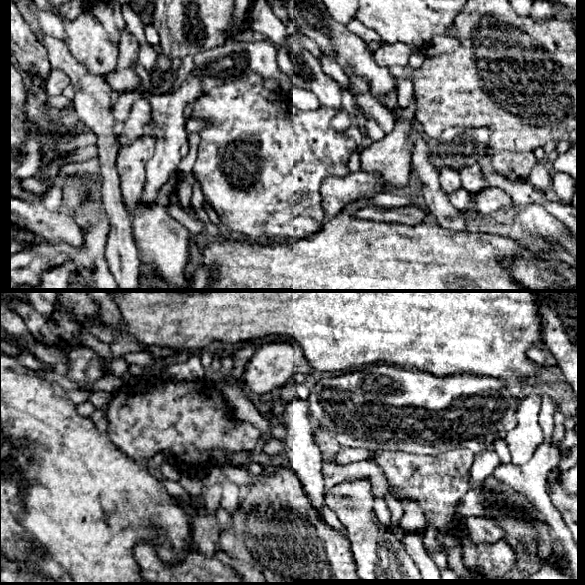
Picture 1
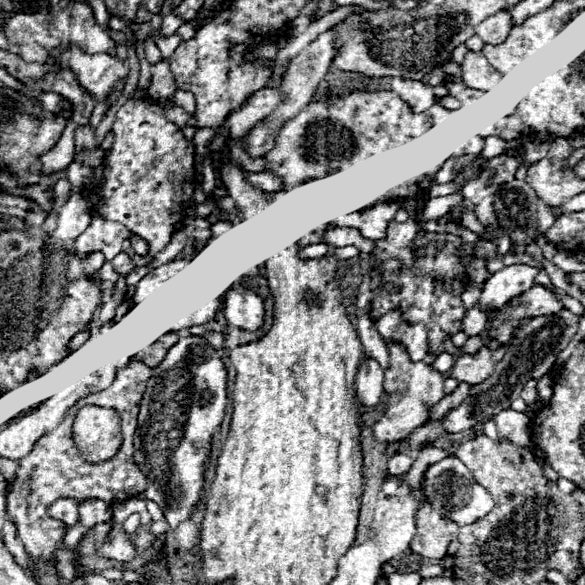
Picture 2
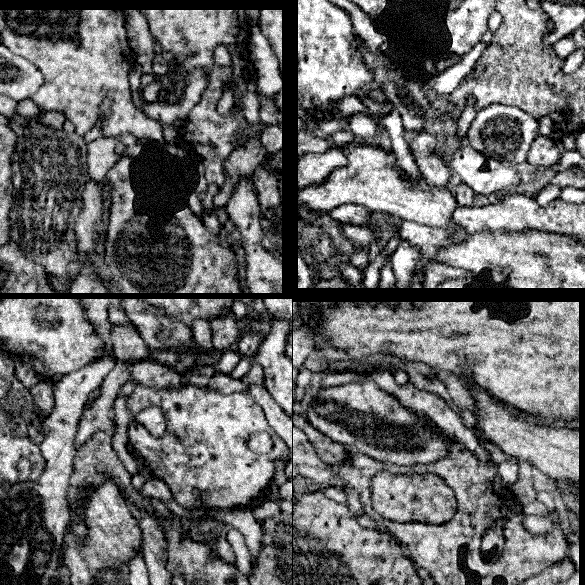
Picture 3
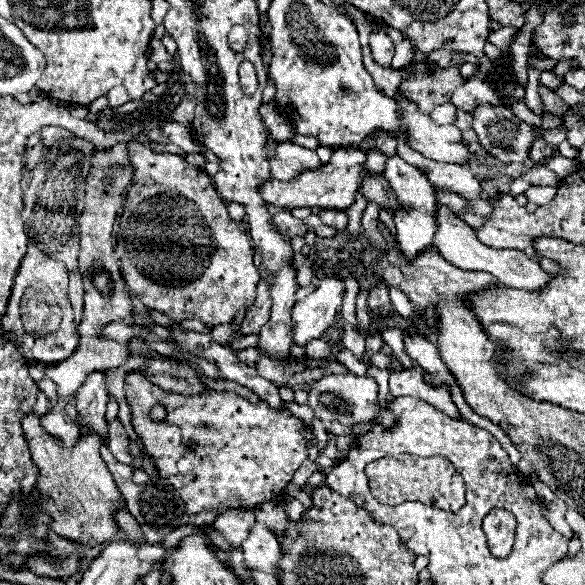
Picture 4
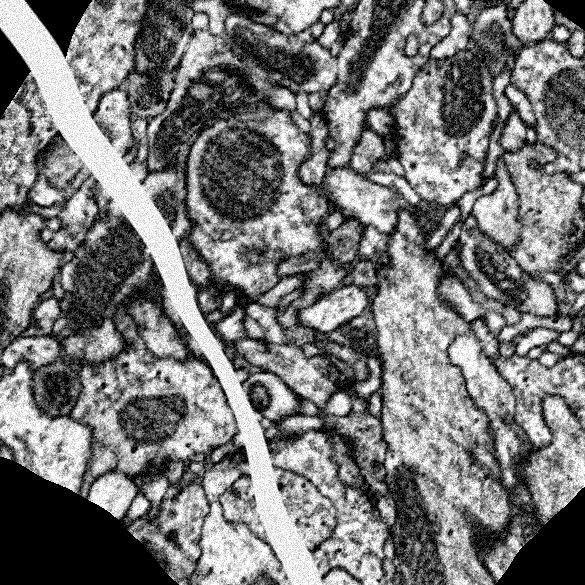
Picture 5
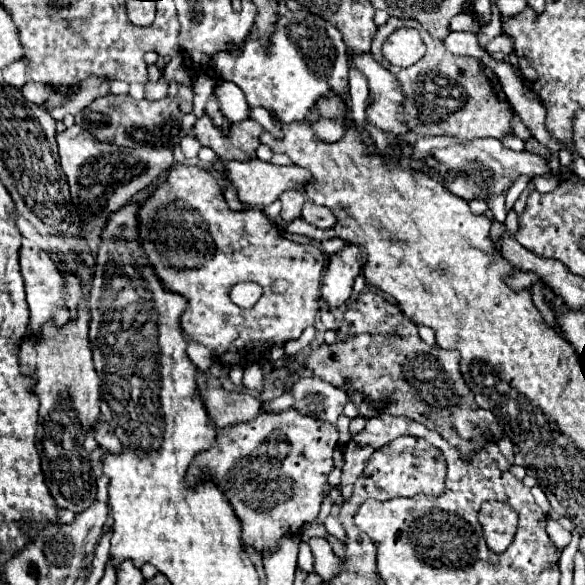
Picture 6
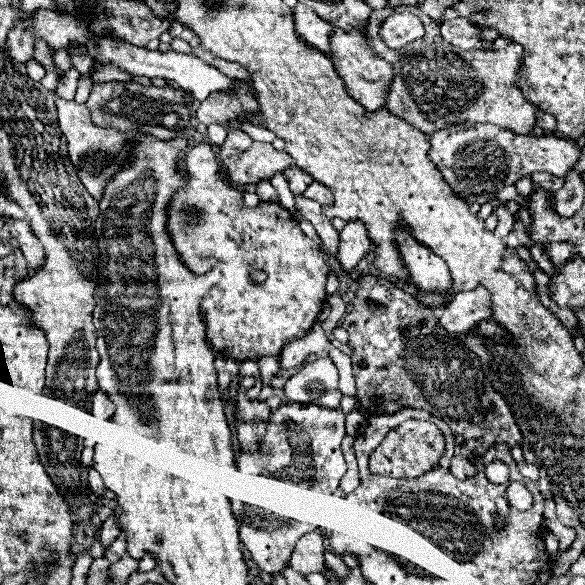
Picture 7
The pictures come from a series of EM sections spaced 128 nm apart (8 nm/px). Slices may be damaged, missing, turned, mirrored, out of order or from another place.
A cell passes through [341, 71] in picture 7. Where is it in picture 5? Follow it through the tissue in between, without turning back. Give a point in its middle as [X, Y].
[497, 217]

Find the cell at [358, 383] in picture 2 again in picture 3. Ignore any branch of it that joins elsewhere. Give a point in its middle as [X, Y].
[356, 215]

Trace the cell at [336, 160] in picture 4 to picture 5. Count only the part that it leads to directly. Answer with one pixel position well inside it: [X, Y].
[377, 207]

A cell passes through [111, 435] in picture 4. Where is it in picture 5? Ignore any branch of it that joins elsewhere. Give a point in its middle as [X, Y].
[39, 352]

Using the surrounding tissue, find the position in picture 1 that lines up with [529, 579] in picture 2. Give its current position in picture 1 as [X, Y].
[559, 68]

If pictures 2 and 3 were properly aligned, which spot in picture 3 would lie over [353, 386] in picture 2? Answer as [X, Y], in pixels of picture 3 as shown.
[381, 237]

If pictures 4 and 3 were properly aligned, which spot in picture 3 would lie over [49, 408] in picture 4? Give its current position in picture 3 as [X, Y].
[48, 414]

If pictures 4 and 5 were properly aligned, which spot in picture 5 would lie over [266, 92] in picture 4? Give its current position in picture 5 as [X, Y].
[400, 109]

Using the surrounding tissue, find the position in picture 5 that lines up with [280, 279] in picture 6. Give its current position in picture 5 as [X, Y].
[302, 268]

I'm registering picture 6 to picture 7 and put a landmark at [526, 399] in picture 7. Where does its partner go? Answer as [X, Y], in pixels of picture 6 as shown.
[522, 407]

